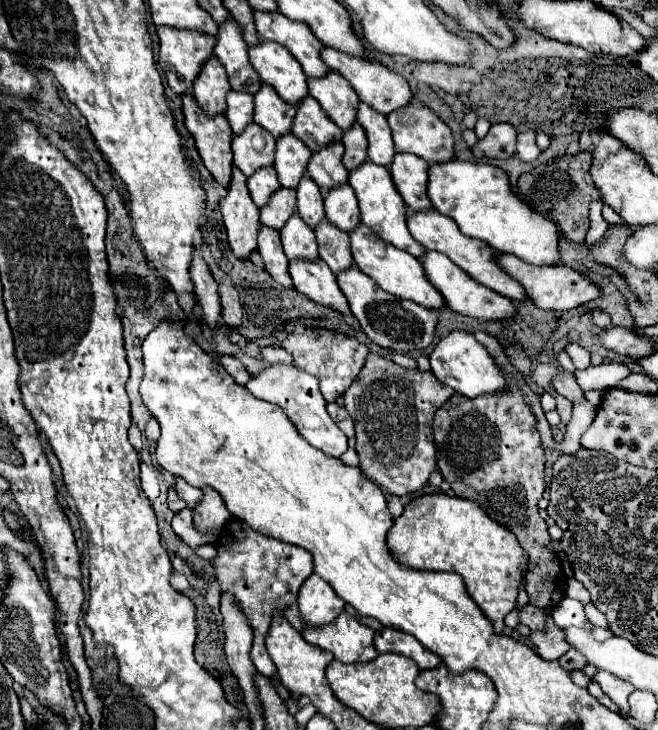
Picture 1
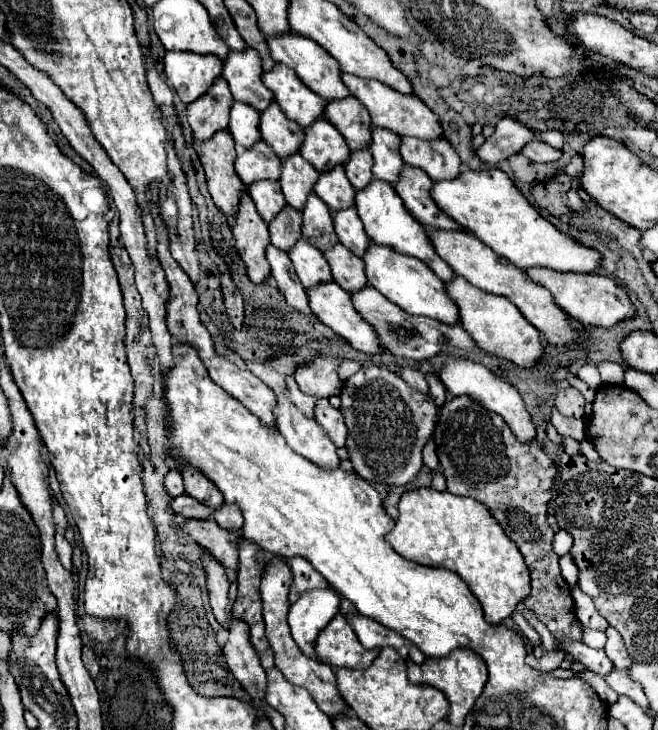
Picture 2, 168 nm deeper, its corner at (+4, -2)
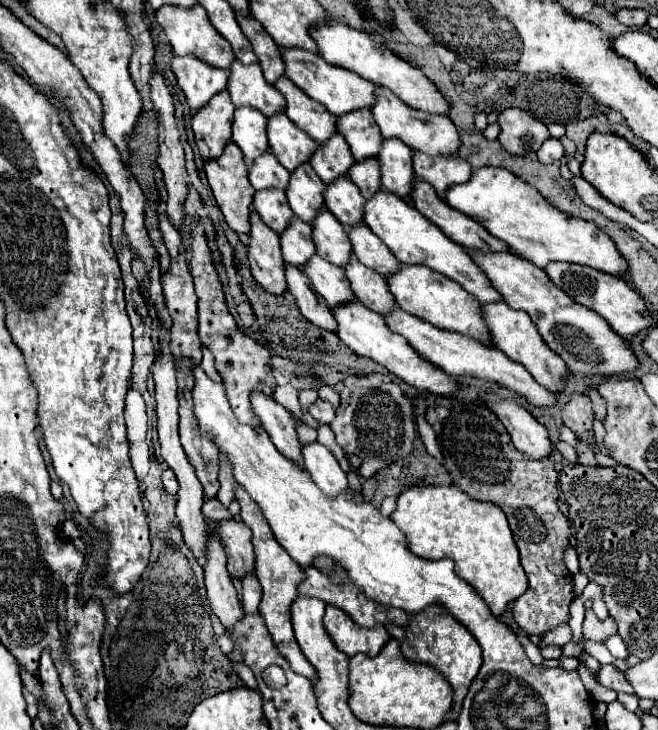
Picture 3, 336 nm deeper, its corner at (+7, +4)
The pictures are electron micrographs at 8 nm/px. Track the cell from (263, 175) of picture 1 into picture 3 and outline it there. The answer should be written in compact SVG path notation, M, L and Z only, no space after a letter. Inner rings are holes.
M271 188L265 192L255 192L253 208L261 216L261 220L265 220L265 224L271 230L275 230L277 234L281 234L293 218L285 192L277 190L277 188Z

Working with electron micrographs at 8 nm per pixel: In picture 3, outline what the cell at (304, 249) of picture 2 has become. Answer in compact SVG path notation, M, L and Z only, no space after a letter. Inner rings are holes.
M313 256L303 272L311 280L315 292L321 294L331 308L339 308L341 304L347 304L355 298L345 270L329 264L321 256Z

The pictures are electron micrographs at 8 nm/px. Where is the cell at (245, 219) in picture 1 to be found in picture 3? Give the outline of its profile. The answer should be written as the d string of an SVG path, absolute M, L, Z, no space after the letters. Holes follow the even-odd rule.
M257 212L251 214L251 244L249 264L253 278L271 294L283 296L287 292L285 260L281 256L279 234L273 232Z

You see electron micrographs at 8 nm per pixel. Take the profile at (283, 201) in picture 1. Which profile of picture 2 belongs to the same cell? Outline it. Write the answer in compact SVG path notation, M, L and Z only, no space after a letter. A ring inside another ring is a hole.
M284 206L276 214L276 218L268 224L268 232L270 232L270 242L286 252L288 246L292 246L296 238L300 238L300 210Z

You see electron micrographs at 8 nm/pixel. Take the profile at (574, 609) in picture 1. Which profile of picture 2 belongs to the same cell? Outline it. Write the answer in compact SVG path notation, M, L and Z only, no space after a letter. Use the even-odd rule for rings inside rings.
M578 620L578 626L580 626L580 630L582 630L582 640L584 640L588 646L592 646L592 648L604 648L604 644L606 644L606 634L604 634L604 632L592 630L592 628L584 626L580 620Z

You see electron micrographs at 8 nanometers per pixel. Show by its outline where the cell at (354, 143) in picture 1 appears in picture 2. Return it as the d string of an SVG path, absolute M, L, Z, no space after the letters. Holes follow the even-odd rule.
M360 148L350 152L348 162L344 164L346 176L354 188L364 188L372 180L372 156L368 148Z

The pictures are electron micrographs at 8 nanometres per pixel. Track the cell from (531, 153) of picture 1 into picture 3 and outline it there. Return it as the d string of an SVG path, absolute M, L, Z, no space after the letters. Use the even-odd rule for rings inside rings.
M549 138L541 144L541 148L537 150L537 158L543 164L551 164L551 162L559 162L563 158L563 146L557 138Z

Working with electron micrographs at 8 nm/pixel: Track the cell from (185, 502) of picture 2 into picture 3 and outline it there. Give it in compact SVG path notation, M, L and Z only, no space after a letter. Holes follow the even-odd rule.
M205 498L203 502L203 516L211 522L223 522L223 520L231 520L231 512L219 502L219 500L211 500L211 498Z

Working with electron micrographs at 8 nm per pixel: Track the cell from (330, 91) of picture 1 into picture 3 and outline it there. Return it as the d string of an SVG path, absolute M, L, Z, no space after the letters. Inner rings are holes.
M357 110L337 118L337 132L343 134L357 162L379 156L383 138L369 110Z

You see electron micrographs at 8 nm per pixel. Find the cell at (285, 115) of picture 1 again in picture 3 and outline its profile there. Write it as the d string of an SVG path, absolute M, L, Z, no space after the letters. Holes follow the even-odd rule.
M283 112L269 118L267 130L269 130L269 146L273 156L289 172L309 162L313 152L319 148L319 144L311 140L301 128L297 128Z

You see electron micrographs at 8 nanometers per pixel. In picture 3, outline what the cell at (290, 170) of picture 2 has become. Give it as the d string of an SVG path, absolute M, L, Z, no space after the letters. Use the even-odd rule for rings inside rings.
M301 164L301 168L291 174L287 188L287 200L293 214L303 222L313 224L315 216L325 208L325 188L327 186L313 172L311 164Z

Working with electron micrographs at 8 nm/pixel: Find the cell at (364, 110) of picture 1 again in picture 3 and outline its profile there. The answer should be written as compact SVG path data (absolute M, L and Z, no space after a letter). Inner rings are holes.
M383 140L379 152L381 182L391 194L407 198L415 180L413 172L413 150L409 150L399 140Z

